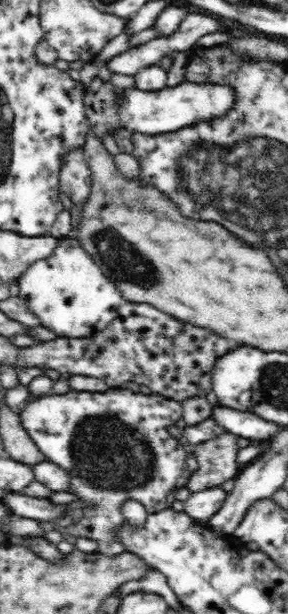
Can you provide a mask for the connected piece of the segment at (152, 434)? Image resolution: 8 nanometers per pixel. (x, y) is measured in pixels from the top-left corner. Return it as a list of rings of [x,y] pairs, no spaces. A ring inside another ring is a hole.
[[[123,387],[111,388],[102,393],[72,389],[67,394],[47,394],[28,400],[26,406],[17,414],[21,417],[21,425],[25,427],[25,431],[47,460],[69,473],[74,490],[72,493],[81,496],[86,509],[77,524],[69,521],[53,527],[62,528],[65,536],[73,535],[95,540],[98,543],[96,553],[102,556],[121,556],[125,549],[112,536],[113,526],[124,524],[123,515],[119,511],[121,504],[126,500],[137,500],[145,506],[148,514],[152,515],[168,508],[175,488],[180,485],[179,478],[183,476],[185,468],[185,448],[167,432],[167,428],[181,420],[181,405],[179,401],[159,393],[143,395]]]

